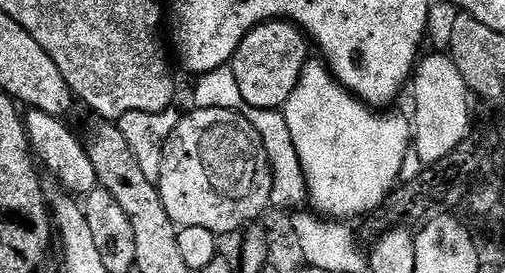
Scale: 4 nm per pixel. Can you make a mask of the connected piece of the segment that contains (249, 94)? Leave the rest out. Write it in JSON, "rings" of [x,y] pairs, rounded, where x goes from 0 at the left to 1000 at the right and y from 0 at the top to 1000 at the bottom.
{"rings":[[[539,73],[503,95],[485,147],[477,147],[465,209],[453,231],[469,322],[477,322],[477,352],[511,403],[552,403],[560,392],[588,315],[596,249],[604,249],[608,231],[608,168],[608,128],[582,81]]]}

